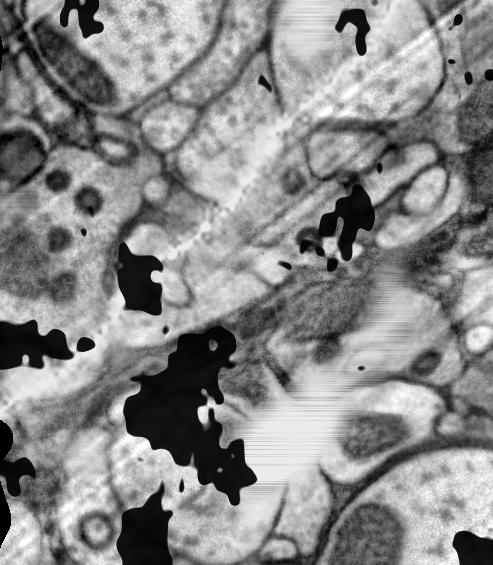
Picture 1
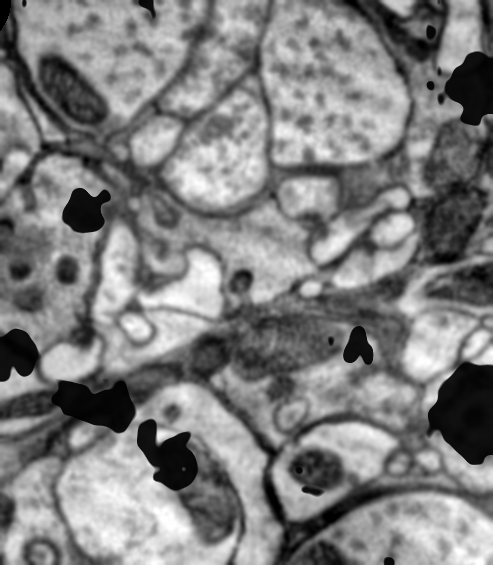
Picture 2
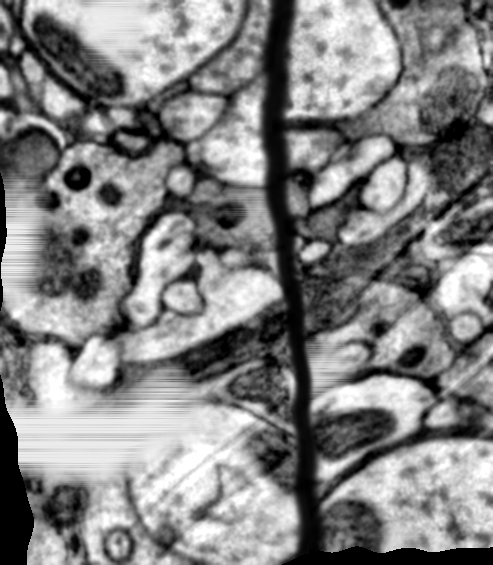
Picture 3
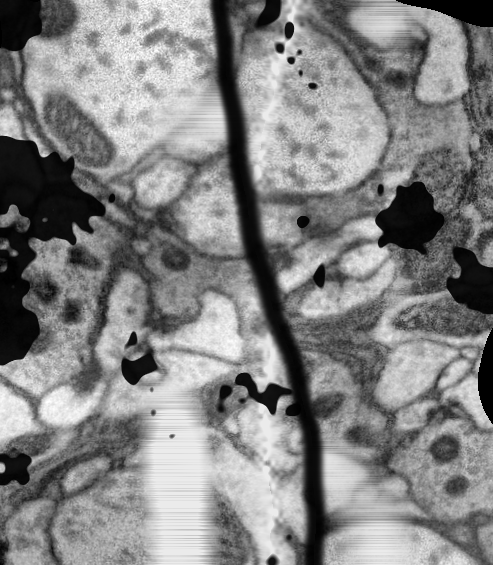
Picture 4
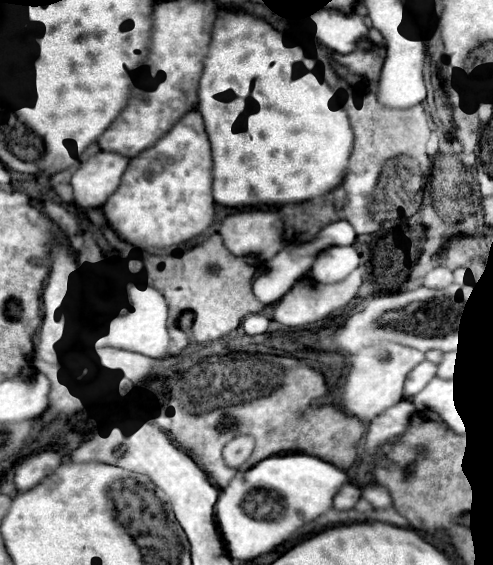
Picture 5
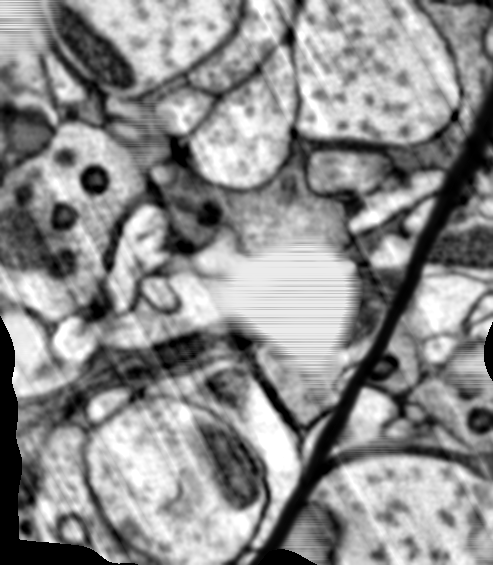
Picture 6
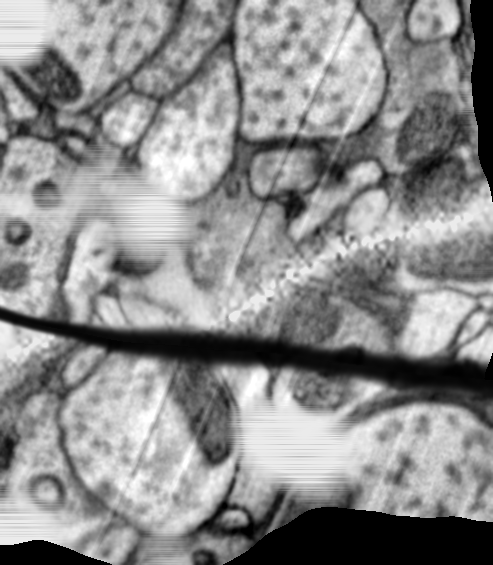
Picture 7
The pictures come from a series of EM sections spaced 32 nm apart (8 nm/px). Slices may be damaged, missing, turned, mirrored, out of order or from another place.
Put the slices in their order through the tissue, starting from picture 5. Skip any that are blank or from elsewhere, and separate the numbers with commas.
5, 2, 4, 7, 6, 1, 3

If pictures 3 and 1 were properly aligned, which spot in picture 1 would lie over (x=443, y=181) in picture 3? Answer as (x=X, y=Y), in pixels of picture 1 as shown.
(x=480, y=191)

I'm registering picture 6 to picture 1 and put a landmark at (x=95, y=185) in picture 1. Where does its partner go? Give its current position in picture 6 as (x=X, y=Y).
(x=103, y=164)

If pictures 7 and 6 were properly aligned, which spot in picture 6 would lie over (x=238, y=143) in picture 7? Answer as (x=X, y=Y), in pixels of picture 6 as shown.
(x=295, y=140)

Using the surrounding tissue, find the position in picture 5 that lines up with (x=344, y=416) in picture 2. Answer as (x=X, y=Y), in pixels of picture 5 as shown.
(x=291, y=452)

